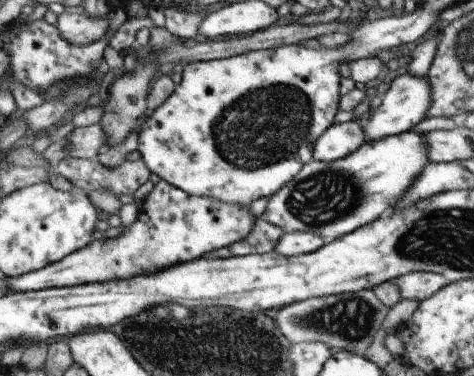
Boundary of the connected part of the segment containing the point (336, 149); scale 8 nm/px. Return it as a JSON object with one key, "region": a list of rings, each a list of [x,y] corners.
{"region":[[[362,121],[332,125],[315,146],[315,160],[333,163],[359,150],[367,141]]]}

